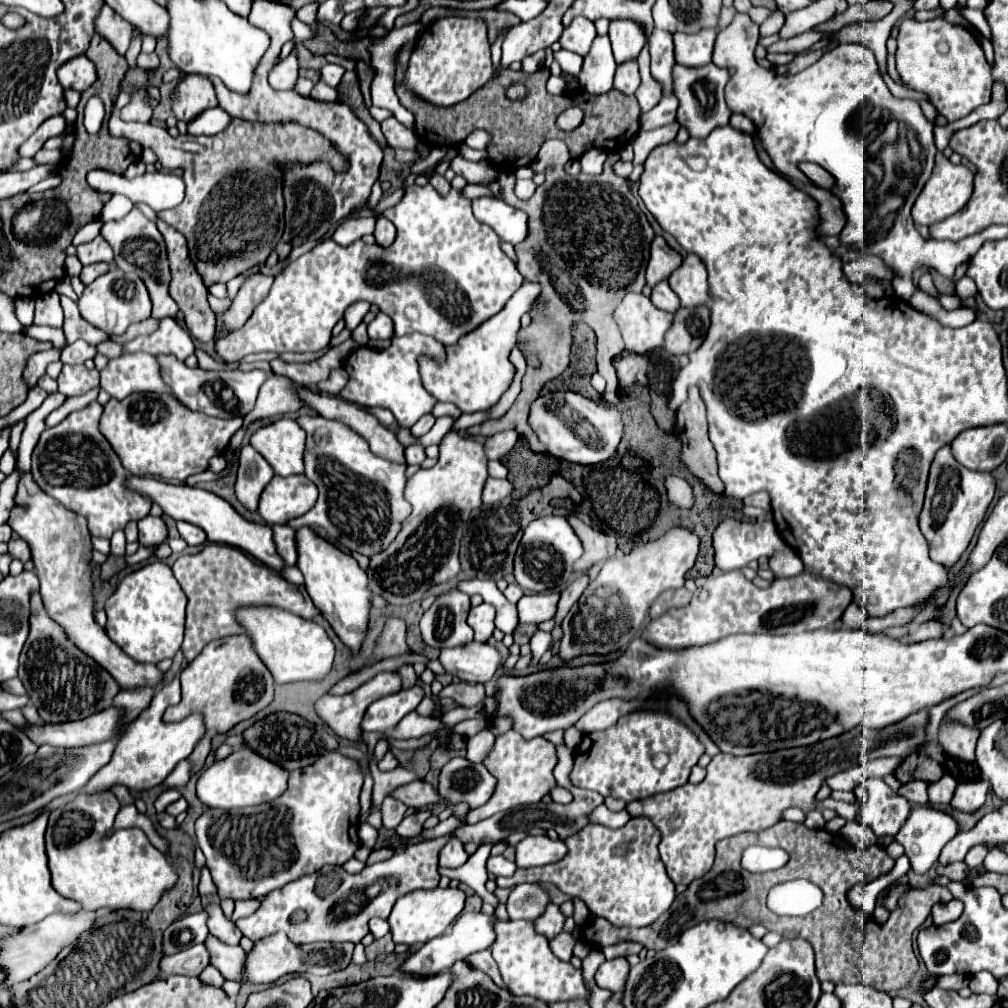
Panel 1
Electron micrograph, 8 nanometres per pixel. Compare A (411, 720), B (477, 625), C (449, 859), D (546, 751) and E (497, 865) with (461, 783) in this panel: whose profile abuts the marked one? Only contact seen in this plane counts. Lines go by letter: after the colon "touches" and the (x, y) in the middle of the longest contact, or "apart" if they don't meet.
A: apart
B: apart
C: apart
D: touches (494, 789)
E: apart

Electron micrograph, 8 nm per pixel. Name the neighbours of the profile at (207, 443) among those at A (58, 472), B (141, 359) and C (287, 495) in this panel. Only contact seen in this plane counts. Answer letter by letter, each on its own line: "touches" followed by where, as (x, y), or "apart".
A: touches (111, 443)
B: touches (144, 393)
C: apart

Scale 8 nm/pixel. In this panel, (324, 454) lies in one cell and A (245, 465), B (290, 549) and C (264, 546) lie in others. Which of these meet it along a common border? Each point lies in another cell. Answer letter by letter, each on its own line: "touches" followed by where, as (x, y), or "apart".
A: apart
B: touches (291, 526)
C: apart

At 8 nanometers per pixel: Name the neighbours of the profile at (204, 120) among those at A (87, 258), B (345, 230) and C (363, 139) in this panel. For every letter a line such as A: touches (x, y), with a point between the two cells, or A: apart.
A: apart
B: apart
C: touches (225, 111)

